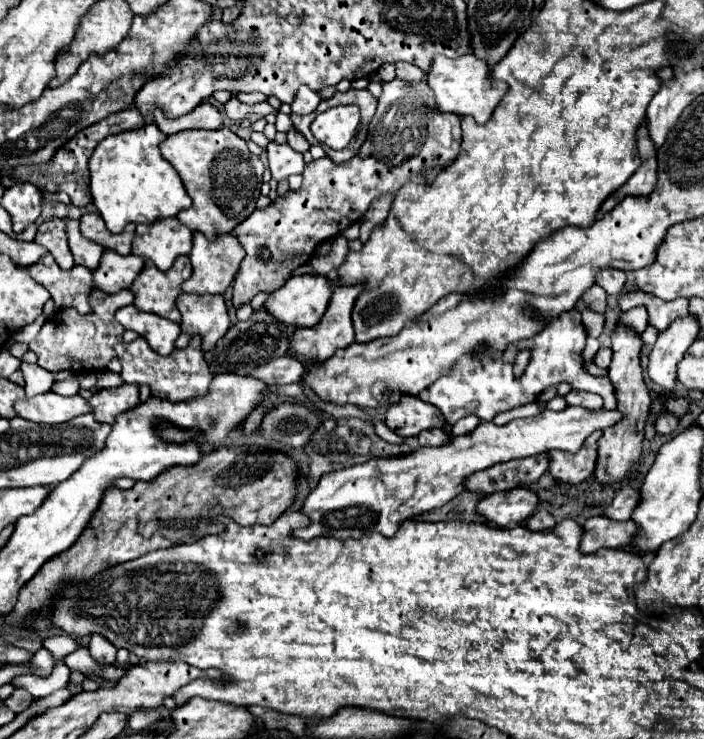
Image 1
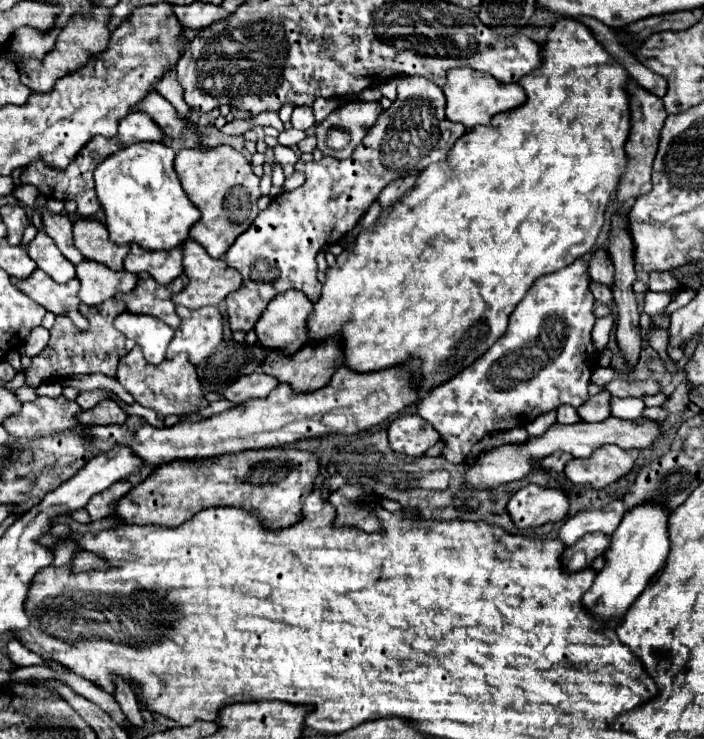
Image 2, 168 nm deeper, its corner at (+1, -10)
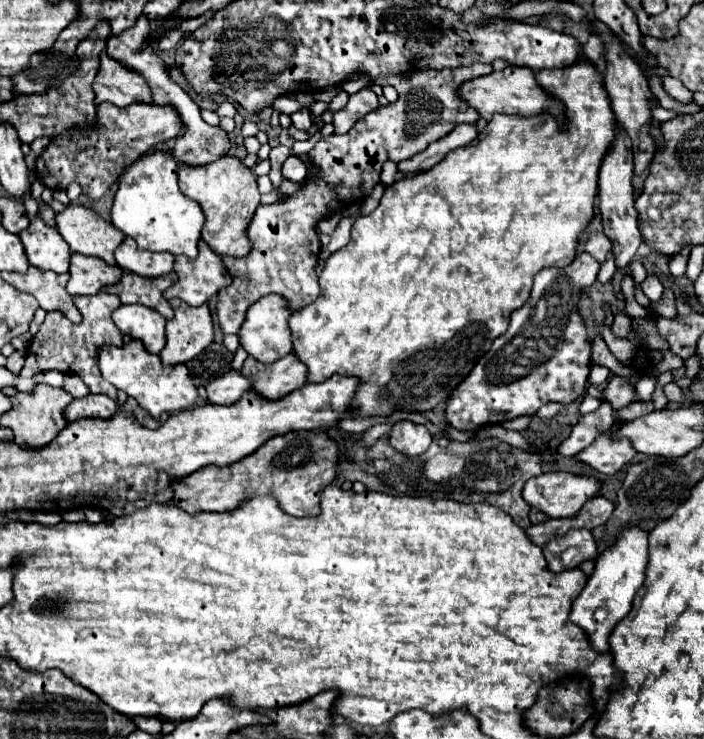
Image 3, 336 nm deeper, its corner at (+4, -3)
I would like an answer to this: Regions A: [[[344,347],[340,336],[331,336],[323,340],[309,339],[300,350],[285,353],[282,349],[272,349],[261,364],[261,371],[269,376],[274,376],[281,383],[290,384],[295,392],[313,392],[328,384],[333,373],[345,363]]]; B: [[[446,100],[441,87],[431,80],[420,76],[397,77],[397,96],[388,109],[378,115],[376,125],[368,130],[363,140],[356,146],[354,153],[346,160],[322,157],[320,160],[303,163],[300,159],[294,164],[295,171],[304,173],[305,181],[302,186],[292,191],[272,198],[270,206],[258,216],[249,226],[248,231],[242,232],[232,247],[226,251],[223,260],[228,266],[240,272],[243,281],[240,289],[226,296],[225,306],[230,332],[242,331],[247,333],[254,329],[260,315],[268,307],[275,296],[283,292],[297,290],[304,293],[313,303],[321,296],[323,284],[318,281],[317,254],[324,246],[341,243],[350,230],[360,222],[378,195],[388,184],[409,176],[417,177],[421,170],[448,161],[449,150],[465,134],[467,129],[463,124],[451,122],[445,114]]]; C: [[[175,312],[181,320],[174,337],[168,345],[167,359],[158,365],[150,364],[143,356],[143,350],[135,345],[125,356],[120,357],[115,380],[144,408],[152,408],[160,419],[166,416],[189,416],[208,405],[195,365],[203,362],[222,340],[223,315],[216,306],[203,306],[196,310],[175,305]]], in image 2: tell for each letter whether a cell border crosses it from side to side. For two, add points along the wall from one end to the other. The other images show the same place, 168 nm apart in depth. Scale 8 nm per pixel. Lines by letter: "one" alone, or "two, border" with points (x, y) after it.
A: one
B: one
C: two, border (167, 359), (176, 353), (183, 352), (194, 365)

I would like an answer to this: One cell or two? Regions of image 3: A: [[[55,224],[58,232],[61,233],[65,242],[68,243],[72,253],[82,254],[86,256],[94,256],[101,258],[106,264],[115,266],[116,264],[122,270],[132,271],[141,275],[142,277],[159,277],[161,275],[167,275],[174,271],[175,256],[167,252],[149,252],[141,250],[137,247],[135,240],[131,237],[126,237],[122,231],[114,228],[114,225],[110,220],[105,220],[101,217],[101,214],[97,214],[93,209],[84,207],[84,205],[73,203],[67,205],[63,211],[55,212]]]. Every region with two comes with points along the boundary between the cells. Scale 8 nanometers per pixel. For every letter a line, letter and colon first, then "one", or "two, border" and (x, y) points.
A: two, border (125, 236), (113, 251), (116, 263)

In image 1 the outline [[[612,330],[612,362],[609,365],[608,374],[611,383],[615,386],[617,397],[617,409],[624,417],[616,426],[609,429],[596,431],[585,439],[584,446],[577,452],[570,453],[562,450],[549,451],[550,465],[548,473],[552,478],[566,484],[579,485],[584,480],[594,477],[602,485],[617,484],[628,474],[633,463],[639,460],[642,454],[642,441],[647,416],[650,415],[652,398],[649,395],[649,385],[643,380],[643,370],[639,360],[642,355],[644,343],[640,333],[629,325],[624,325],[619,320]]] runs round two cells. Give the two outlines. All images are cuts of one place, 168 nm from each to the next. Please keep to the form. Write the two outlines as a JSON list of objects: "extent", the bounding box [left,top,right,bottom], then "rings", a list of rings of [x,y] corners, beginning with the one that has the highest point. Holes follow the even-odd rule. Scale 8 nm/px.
[{"extent":[594,320,652,485],"rings":[[[619,320],[612,330],[612,362],[609,365],[608,374],[611,383],[615,386],[617,397],[617,409],[624,417],[617,422],[616,426],[610,426],[609,429],[603,429],[602,436],[598,441],[598,460],[596,470],[594,470],[594,479],[602,485],[617,484],[628,474],[633,463],[639,460],[642,454],[642,441],[644,438],[644,428],[647,416],[650,415],[652,398],[649,395],[649,385],[643,380],[643,370],[639,360],[642,355],[644,343],[640,333],[629,325],[624,325]]]},{"extent":[548,431,603,485],"rings":[[[596,431],[585,439],[584,446],[577,452],[562,450],[549,451],[550,465],[548,473],[552,478],[566,484],[579,485],[594,475],[598,460],[598,441],[603,432]]]}]

